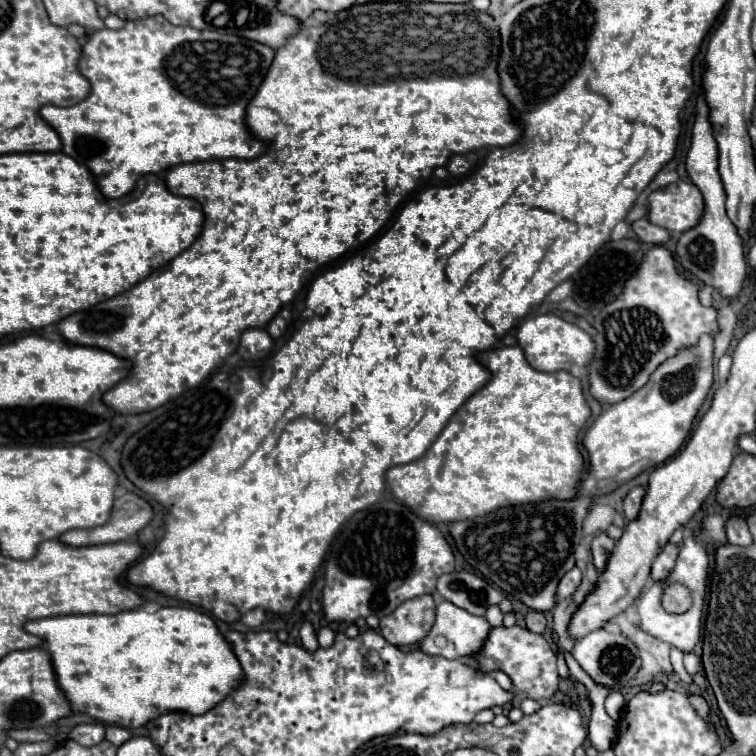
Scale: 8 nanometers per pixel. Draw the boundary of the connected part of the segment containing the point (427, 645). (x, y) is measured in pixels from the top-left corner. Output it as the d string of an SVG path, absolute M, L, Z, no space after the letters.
M442 600L436 606L436 622L434 628L430 630L430 634L418 644L418 648L424 654L430 656L444 656L444 658L466 658L476 654L476 650L480 650L480 642L484 642L484 638L488 636L490 624L486 622L484 616L474 616L462 608L458 608L456 604Z

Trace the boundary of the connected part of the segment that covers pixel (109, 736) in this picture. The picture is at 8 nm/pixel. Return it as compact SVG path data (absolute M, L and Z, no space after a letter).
M108 726L106 728L106 740L110 740L112 744L116 744L116 746L122 746L126 740L130 740L132 738L132 734L130 734L130 730L126 730L126 728L122 728L122 726Z

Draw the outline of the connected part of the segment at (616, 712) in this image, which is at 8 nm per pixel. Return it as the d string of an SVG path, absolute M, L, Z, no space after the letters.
M612 690L608 694L608 698L606 698L606 712L608 712L608 716L614 718L614 720L618 720L620 714L622 714L622 710L624 710L624 706L626 706L626 698L622 696L622 692Z

